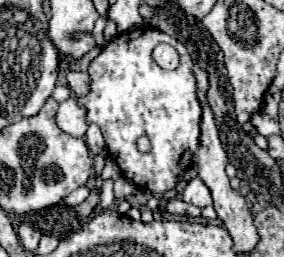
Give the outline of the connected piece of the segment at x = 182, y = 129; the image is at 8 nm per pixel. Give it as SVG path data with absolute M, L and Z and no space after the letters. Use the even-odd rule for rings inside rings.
M152 28L124 32L102 48L102 52L92 60L88 74L92 78L92 90L88 96L78 98L78 102L88 112L88 124L94 122L100 126L108 152L118 162L122 174L136 186L150 192L166 192L176 188L200 138L200 102L196 100L196 78L192 76L192 60L184 44ZM160 42L172 44L180 54L180 64L176 70L162 70L152 60L152 50ZM140 136L148 136L152 142L152 150L148 154L140 154L136 148L136 140Z

